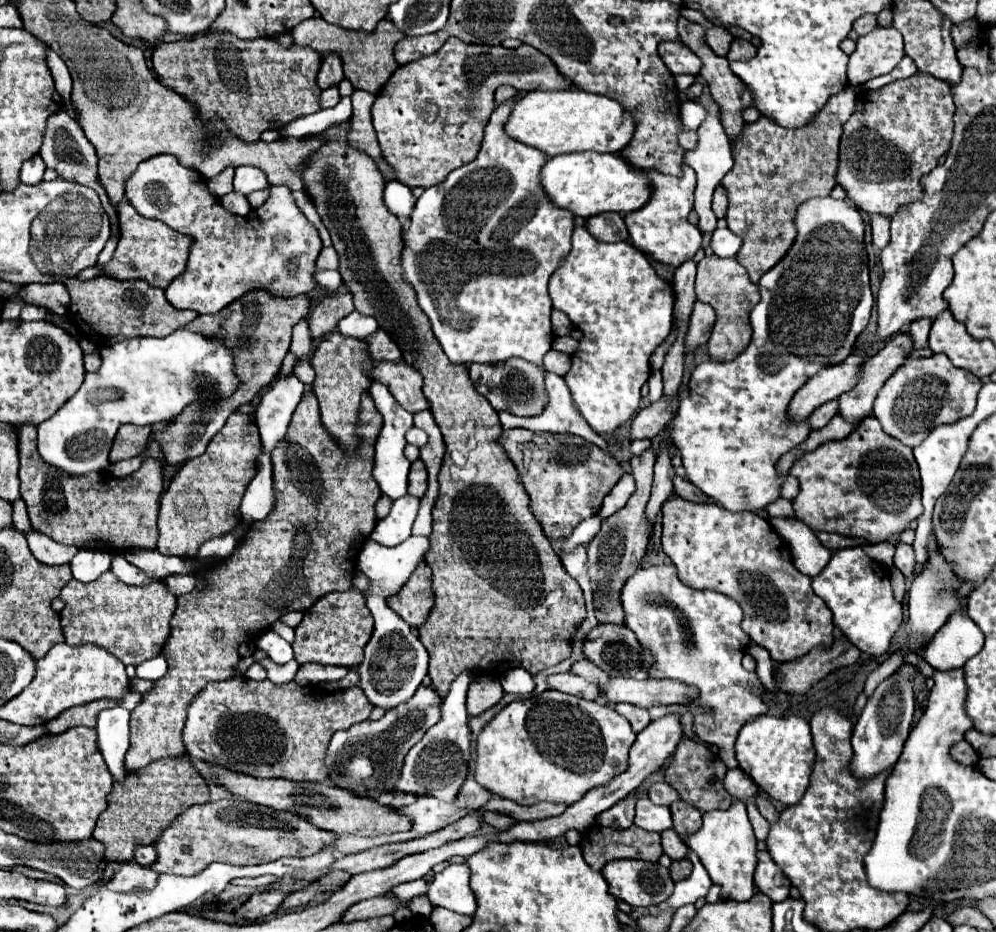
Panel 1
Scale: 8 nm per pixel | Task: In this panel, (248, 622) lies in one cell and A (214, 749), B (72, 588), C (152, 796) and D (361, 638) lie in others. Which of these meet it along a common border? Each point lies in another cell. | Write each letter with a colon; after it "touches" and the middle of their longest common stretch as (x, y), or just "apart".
A: touches (189, 703)
B: touches (169, 624)
C: touches (156, 760)
D: touches (325, 595)

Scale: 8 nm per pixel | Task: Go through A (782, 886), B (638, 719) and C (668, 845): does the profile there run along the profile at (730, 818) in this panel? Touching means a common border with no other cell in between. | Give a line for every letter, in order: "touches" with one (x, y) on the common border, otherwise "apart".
A: touches (754, 870)
B: apart
C: touches (684, 842)

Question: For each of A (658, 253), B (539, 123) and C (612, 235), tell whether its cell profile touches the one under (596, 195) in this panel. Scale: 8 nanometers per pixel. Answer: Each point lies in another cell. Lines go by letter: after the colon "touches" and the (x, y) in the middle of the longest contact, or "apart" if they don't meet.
A: touches (649, 193)
B: touches (583, 151)
C: touches (606, 212)

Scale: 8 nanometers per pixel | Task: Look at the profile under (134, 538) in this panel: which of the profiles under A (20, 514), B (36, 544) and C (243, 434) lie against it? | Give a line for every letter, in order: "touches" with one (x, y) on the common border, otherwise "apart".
A: touches (27, 512)
B: touches (55, 540)
C: touches (157, 519)

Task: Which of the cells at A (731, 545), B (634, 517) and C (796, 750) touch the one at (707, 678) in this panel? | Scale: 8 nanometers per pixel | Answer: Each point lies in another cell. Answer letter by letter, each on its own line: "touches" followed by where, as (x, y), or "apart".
A: touches (717, 592)
B: touches (619, 597)
C: touches (737, 735)

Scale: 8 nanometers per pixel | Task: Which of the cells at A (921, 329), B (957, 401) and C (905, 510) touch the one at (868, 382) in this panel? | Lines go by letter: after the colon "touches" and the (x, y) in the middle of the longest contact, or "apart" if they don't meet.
A: touches (910, 339)
B: touches (884, 384)
C: touches (862, 422)

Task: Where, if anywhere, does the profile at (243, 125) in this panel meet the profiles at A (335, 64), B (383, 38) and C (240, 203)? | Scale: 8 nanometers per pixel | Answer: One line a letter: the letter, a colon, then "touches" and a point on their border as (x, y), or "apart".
A: touches (318, 72)
B: touches (309, 46)
C: apart

